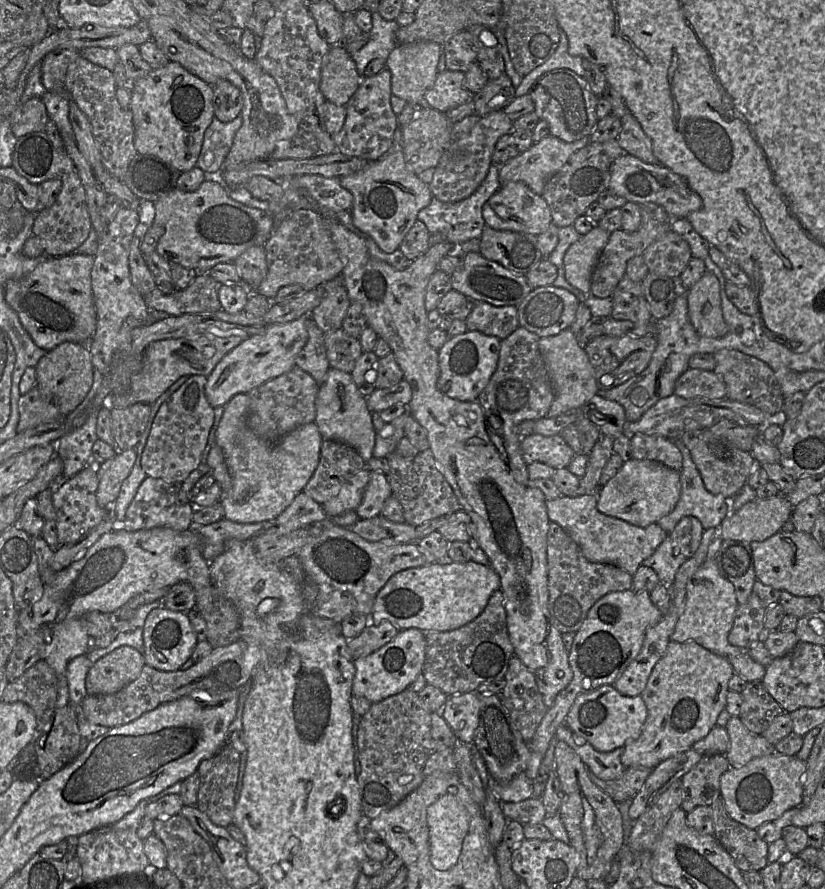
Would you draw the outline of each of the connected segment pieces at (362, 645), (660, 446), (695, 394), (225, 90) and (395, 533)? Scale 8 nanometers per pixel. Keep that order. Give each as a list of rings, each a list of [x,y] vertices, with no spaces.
[[[388,621],[366,627],[357,637],[348,640],[348,652],[354,660],[365,657],[392,641],[399,632]]]
[[[636,433],[631,436],[631,452],[633,459],[657,461],[679,472],[682,468],[680,450],[665,437]]]
[[[687,369],[675,383],[674,394],[683,398],[726,398],[725,383],[713,371]]]
[[[220,80],[212,87],[214,116],[221,122],[231,122],[243,107],[240,89],[228,80]]]
[[[378,515],[370,519],[359,519],[353,525],[344,527],[367,541],[417,543],[415,527],[408,523],[395,523]]]

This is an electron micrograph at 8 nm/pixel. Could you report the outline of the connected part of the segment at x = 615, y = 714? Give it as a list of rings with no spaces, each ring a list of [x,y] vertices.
[[[604,685],[590,693],[579,695],[567,714],[565,724],[573,733],[584,737],[597,751],[609,752],[637,739],[647,715],[647,706],[641,695],[624,696],[613,685]]]

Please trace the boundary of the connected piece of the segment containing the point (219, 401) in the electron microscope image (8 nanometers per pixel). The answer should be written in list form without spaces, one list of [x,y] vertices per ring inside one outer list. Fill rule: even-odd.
[[[310,315],[293,321],[274,324],[265,331],[247,337],[227,353],[207,376],[205,394],[213,408],[226,405],[235,395],[249,393],[265,382],[274,379],[295,367],[295,359],[308,340]]]

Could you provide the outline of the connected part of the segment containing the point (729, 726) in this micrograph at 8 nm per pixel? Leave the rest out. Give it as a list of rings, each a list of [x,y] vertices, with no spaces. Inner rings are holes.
[[[732,716],[725,726],[730,745],[725,756],[730,767],[744,766],[756,757],[770,755],[775,751],[772,745],[761,734],[750,732],[737,716]]]

